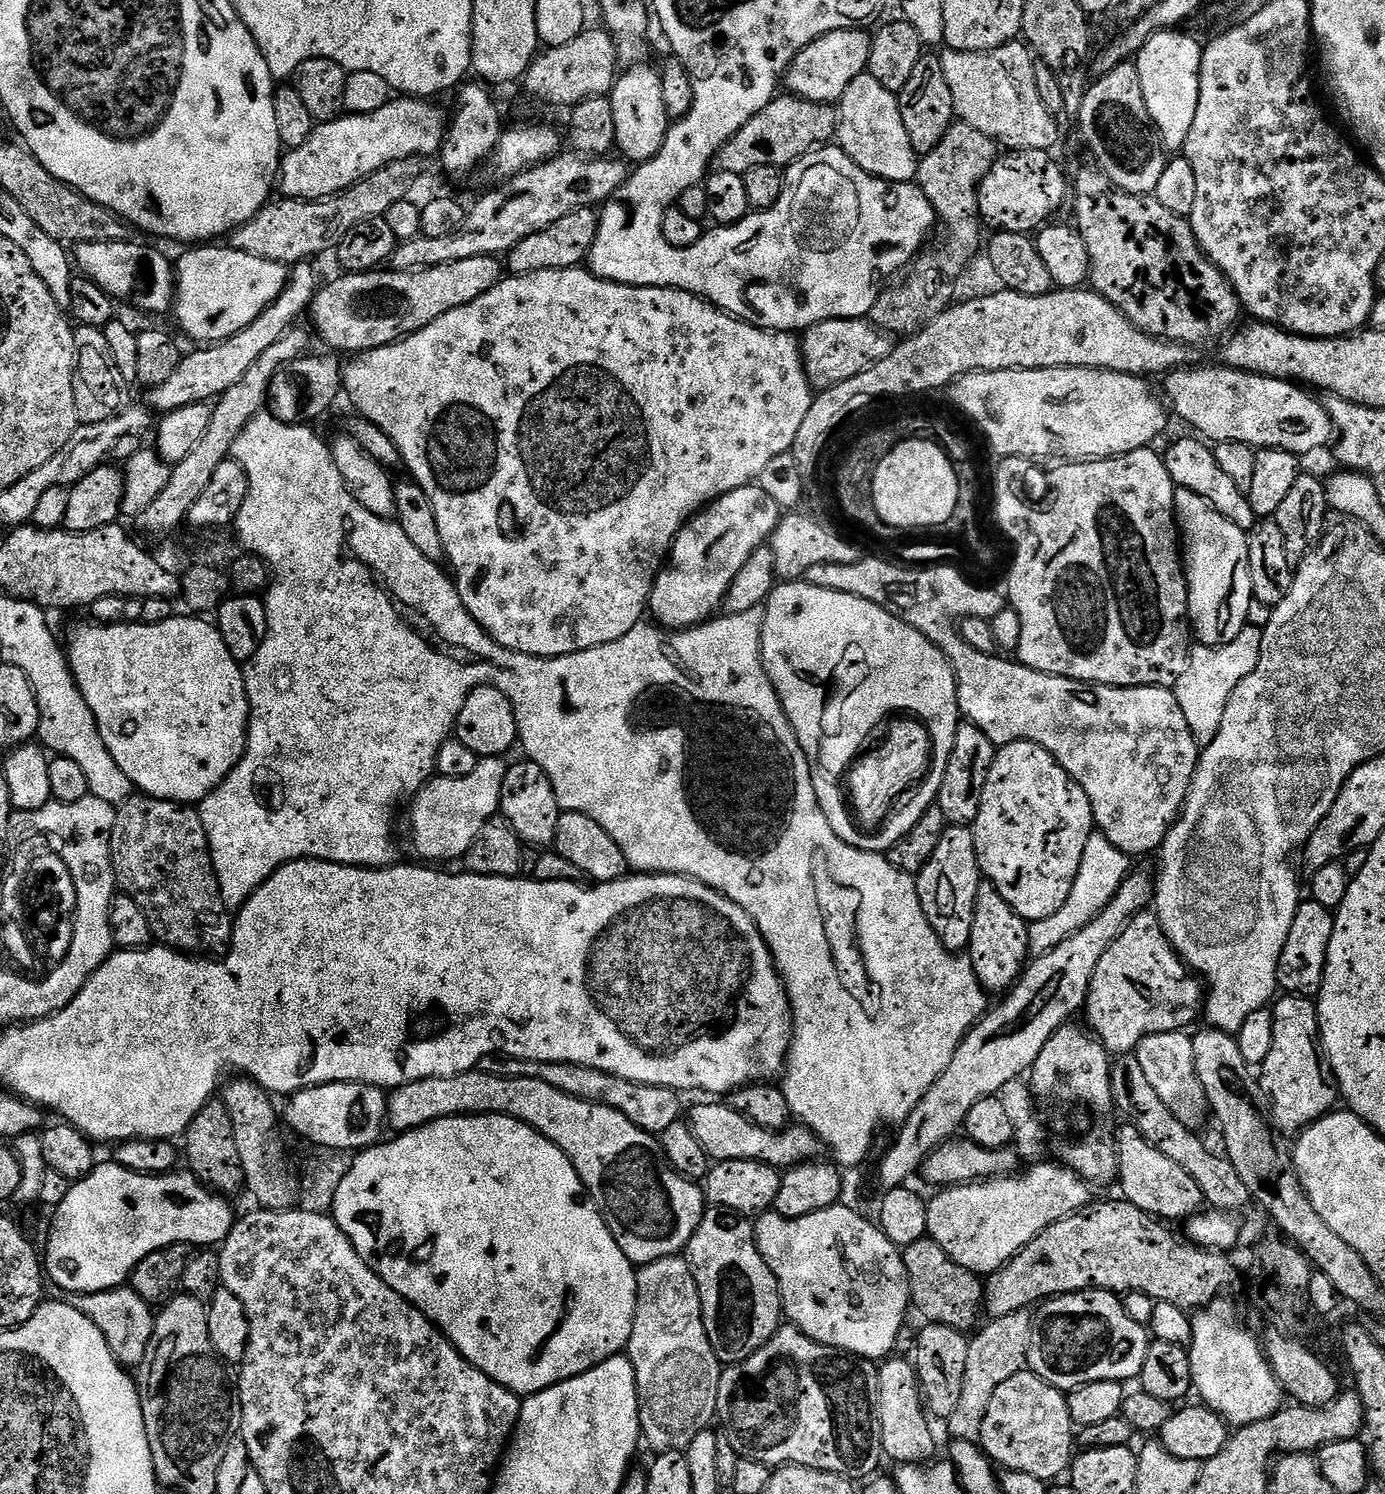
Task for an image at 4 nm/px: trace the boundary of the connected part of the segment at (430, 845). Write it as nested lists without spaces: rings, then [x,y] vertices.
[[[485,756],[474,774],[466,774],[466,778],[433,778],[416,793],[411,801],[412,848],[421,861],[456,860],[467,854],[474,838],[500,811],[502,782],[509,769],[504,762],[498,756]]]

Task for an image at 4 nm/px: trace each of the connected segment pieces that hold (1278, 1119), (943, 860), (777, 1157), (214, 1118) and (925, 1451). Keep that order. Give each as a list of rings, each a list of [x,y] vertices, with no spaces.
[[[1284,994],[1271,1005],[1270,1009],[1273,1014],[1273,1042],[1258,1072],[1258,1088],[1266,1097],[1271,1123],[1281,1133],[1299,1134],[1337,1107],[1341,1099],[1340,1086],[1336,1082],[1336,1075],[1324,1052],[1324,1044],[1320,1040],[1320,1016],[1316,1013],[1315,1003],[1307,996]]]
[[[971,827],[945,828],[942,838],[938,841],[938,850],[934,850],[926,866],[922,866],[922,870],[916,873],[914,879],[920,905],[934,934],[938,934],[942,946],[954,953],[963,953],[970,942],[970,930],[974,930],[974,910],[978,886],[982,882]]]
[[[727,1103],[724,1104],[696,1104],[692,1108],[692,1113],[689,1116],[687,1113],[686,1116],[694,1138],[698,1138],[702,1150],[713,1161],[758,1160],[761,1164],[769,1164],[774,1169],[787,1170],[821,1155],[821,1142],[809,1128],[789,1126],[769,1130],[758,1126]]]
[[[213,1098],[202,1111],[190,1122],[187,1132],[182,1137],[182,1152],[188,1155],[187,1167],[193,1176],[208,1185],[213,1192],[232,1198],[239,1188],[245,1187],[242,1158],[238,1158],[238,1142],[234,1142],[234,1126],[230,1110],[223,1099]]]
[[[899,1354],[885,1359],[877,1367],[878,1394],[876,1395],[876,1421],[880,1427],[880,1451],[893,1460],[893,1465],[926,1464],[936,1452],[936,1436],[928,1425],[924,1397],[920,1390],[920,1379],[911,1359],[903,1360]]]

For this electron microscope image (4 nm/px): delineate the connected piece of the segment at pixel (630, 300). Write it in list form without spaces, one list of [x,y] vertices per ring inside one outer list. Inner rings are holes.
[[[587,267],[564,268],[562,270],[538,270],[529,276],[513,276],[501,279],[482,298],[474,298],[466,306],[458,306],[458,310],[450,310],[450,314],[442,314],[430,326],[418,330],[412,336],[394,344],[387,344],[381,348],[371,348],[368,352],[361,352],[344,368],[343,391],[346,400],[357,408],[359,415],[370,421],[382,434],[394,442],[398,450],[403,467],[408,467],[407,475],[419,486],[430,498],[434,506],[434,518],[438,518],[438,534],[442,534],[442,546],[444,547],[444,560],[452,563],[451,571],[454,573],[454,583],[458,594],[462,598],[462,606],[506,650],[521,652],[527,656],[565,656],[582,650],[590,650],[602,646],[606,642],[618,642],[622,634],[630,634],[634,626],[645,619],[648,599],[652,596],[652,587],[660,574],[660,569],[666,563],[666,553],[671,549],[676,536],[684,525],[712,501],[731,496],[734,490],[745,488],[747,484],[759,481],[762,470],[778,454],[786,454],[792,451],[794,438],[798,438],[798,429],[802,426],[802,418],[806,418],[806,410],[810,410],[814,399],[814,389],[804,372],[804,356],[800,352],[800,340],[790,332],[774,332],[767,328],[758,328],[755,324],[747,324],[744,320],[738,320],[729,316],[727,312],[709,304],[707,300],[695,296],[692,292],[684,292],[681,288],[638,288],[631,284],[615,284],[612,280],[601,280],[599,276],[593,276]]]

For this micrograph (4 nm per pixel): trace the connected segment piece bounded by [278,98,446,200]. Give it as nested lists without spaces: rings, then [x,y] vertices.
[[[393,98],[374,114],[341,115],[338,120],[317,123],[302,146],[283,153],[278,192],[289,200],[321,200],[336,196],[365,176],[395,160],[435,157],[446,135],[446,116],[424,98]]]

